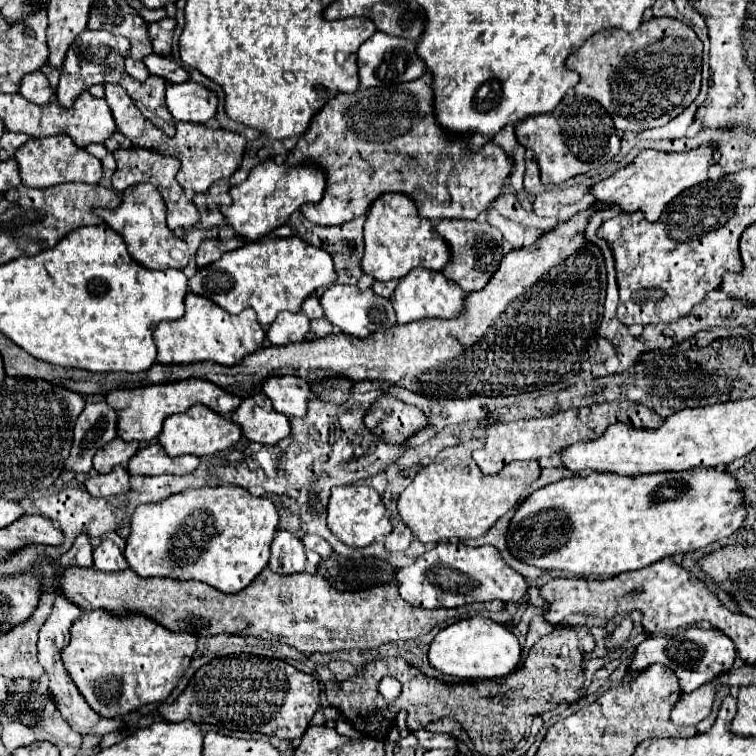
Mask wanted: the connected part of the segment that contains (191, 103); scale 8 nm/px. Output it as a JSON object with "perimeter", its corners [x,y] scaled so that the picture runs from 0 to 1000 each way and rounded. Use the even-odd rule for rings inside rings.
{"perimeter":[[[258,107],[224,112],[218,134],[231,160],[255,163],[274,163],[279,155],[284,155],[290,139],[287,126]]]}

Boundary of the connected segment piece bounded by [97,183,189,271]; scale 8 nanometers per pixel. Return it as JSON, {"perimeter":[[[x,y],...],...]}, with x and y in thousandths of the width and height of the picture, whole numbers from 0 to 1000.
{"perimeter":[[[187,242],[173,247],[171,253],[163,255],[163,269],[155,276],[128,276],[128,284],[149,303],[155,306],[181,348],[187,348],[194,356],[202,358],[218,358],[218,356],[245,356],[250,348],[250,335],[245,319],[239,319],[224,300],[221,300],[221,274],[200,242]]]}

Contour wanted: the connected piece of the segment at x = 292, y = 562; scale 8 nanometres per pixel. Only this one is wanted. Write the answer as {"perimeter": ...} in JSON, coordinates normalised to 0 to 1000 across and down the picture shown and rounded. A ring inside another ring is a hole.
{"perimeter":[[[369,702],[358,721],[356,753],[364,758],[398,758],[403,755],[403,724],[382,702]]]}

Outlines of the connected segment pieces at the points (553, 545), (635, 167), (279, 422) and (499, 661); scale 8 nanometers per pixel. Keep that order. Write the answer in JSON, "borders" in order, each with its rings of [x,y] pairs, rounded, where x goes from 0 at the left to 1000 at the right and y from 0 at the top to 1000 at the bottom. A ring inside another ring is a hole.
{"borders":[[[[917,618],[911,623],[882,623],[856,628],[816,628],[782,626],[776,631],[758,628],[729,639],[702,652],[676,687],[671,718],[676,731],[716,753],[739,753],[763,761],[800,761],[811,763],[824,755],[856,750],[877,737],[911,731],[940,721],[943,716],[967,710],[985,689],[985,652],[980,642],[946,618]]],[[[933,189],[933,192],[925,192],[911,200],[901,200],[901,202],[848,197],[848,202],[837,210],[837,216],[819,224],[808,234],[787,242],[782,255],[787,258],[792,271],[808,274],[808,269],[819,269],[821,276],[829,282],[848,276],[856,290],[872,290],[877,276],[893,258],[935,237],[935,226],[940,216],[946,213],[946,202],[948,202],[946,189]]],[[[348,520],[324,525],[319,536],[306,546],[306,557],[319,565],[327,583],[345,589],[364,589],[385,570],[382,554],[361,544],[361,536]]],[[[639,813],[610,819],[575,840],[567,853],[567,877],[604,901],[668,896],[684,885],[690,869],[684,843],[668,828]]]]}

